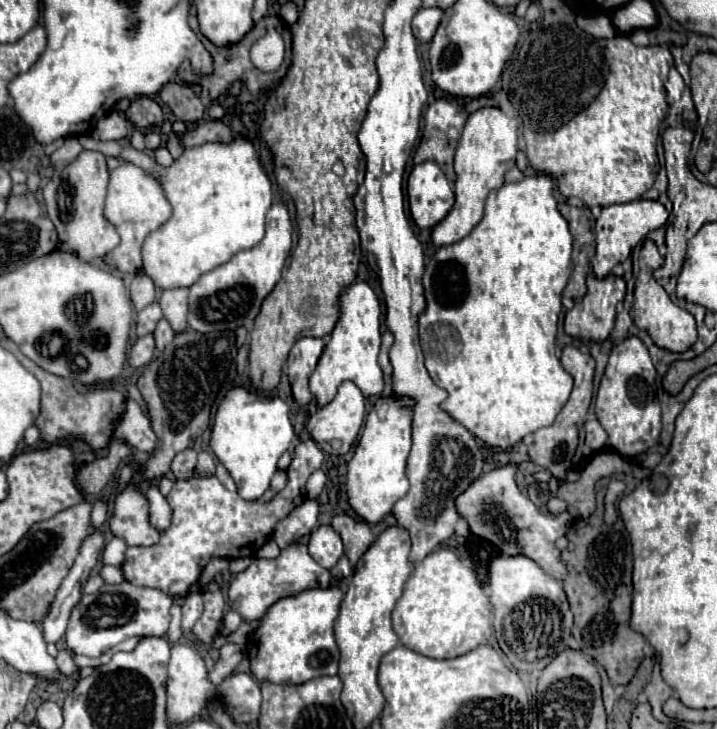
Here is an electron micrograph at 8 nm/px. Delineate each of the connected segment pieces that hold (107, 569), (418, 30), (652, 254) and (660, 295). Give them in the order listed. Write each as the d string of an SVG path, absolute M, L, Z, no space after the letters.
M103 566L103 570L99 574L105 578L107 584L121 584L121 582L125 582L125 576L123 576L119 566Z
M421 8L417 14L415 14L415 20L413 20L413 28L415 28L415 38L421 42L421 44L427 44L431 42L439 22L441 22L441 16L443 16L443 10L439 8Z
M645 240L643 242L641 264L647 266L647 268L661 268L663 266L663 256L657 252L657 246L651 240Z
M641 270L637 282L635 282L635 302L633 302L633 320L641 330L647 330L649 336L653 338L653 342L659 348L665 348L669 352L685 352L689 350L695 340L697 340L697 328L695 328L695 318L675 306L669 298L669 294L663 290L663 286L659 286L651 274L651 270Z

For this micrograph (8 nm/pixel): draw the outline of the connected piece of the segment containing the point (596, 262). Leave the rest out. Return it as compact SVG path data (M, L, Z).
M633 200L627 204L613 204L601 210L594 226L596 253L592 260L592 269L597 278L605 278L611 268L619 262L625 262L631 250L651 232L661 228L667 222L667 210L655 200Z

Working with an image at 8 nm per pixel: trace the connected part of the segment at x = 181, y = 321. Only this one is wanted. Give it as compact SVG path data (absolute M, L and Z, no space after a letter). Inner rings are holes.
M175 288L175 290L161 290L161 310L163 316L169 320L175 332L185 330L187 326L187 292L189 288Z

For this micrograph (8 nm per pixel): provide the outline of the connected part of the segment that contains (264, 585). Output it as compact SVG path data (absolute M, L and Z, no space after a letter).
M291 544L289 548L281 550L281 554L273 560L263 560L263 558L253 558L251 566L237 574L235 580L229 586L229 604L231 610L235 610L245 622L255 622L261 620L267 608L277 602L283 596L297 594L307 588L327 588L331 584L331 574L323 566L315 564L311 560L307 546L305 544Z

